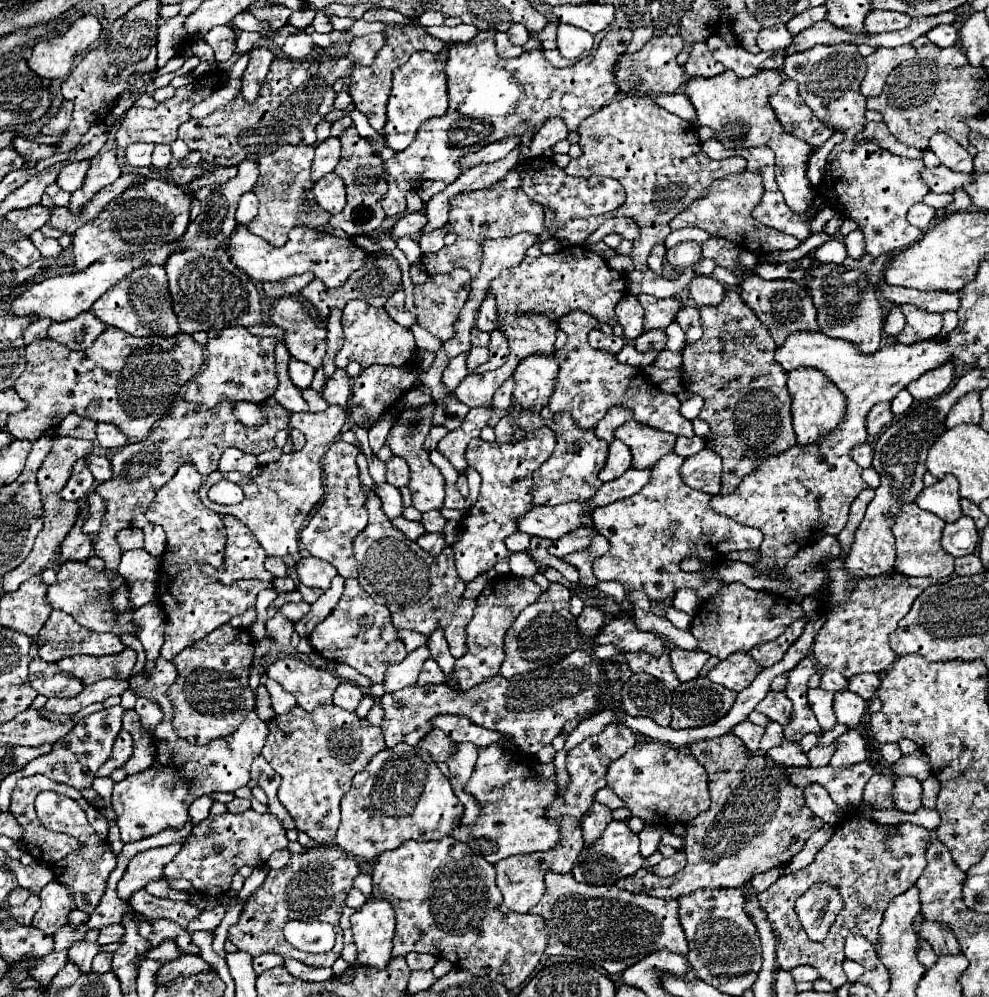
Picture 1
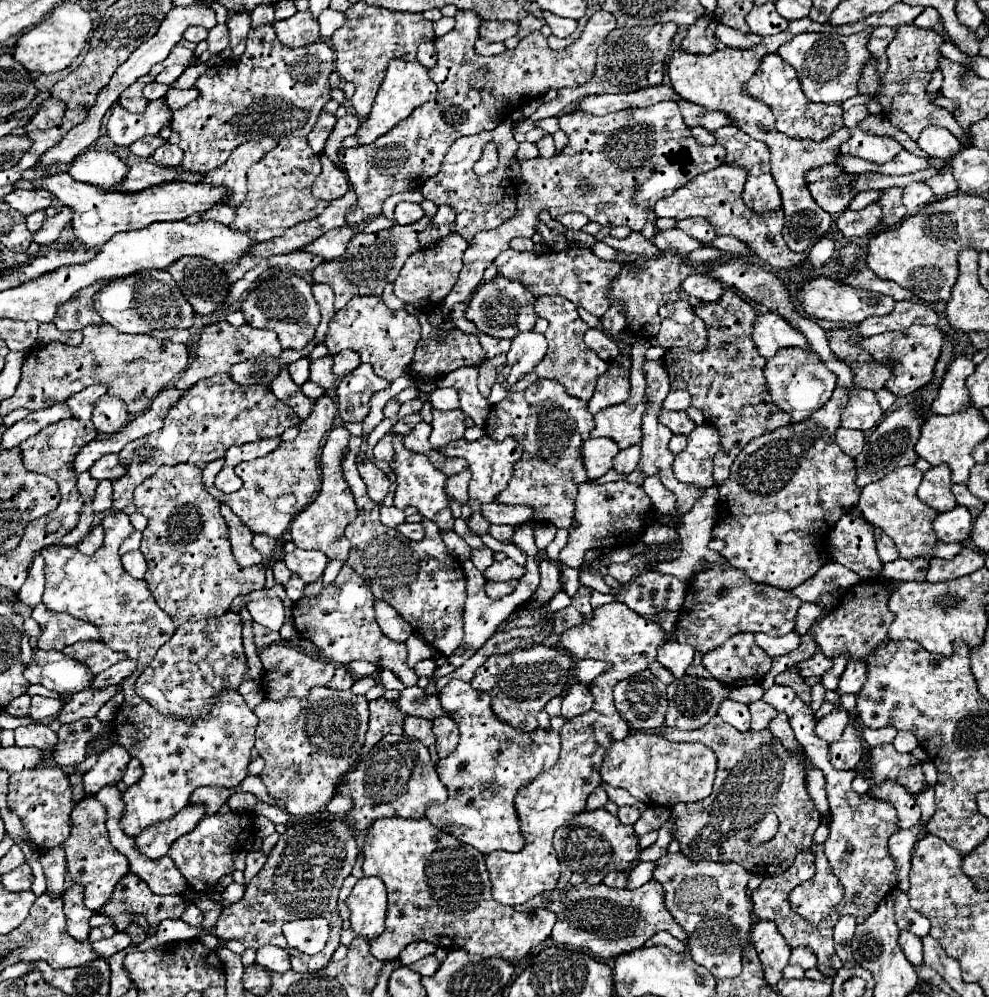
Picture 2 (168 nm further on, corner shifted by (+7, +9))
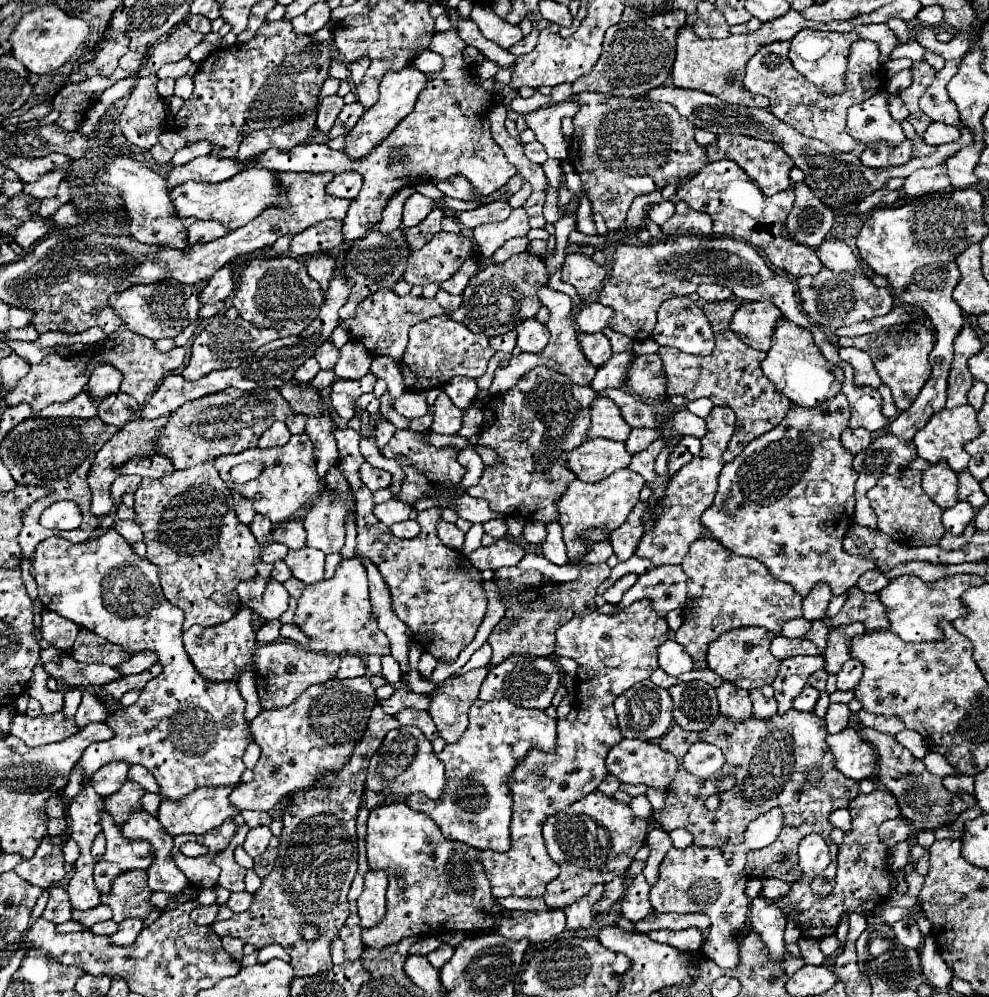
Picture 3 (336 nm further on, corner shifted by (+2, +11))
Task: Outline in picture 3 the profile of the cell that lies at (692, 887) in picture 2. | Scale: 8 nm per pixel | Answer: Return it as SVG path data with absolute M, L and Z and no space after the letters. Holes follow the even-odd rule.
M730 844L722 848L672 848L660 864L660 880L650 890L650 902L656 912L698 912L710 918L702 952L724 970L738 966L738 934L746 928L746 916L750 910L750 900L744 892L748 882L744 866L746 848L742 844Z

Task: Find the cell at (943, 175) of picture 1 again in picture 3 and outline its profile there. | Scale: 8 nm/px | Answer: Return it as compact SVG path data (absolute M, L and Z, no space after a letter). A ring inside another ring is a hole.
M904 140L900 146L896 148L890 148L886 144L872 144L868 146L862 156L860 156L860 162L868 168L890 168L890 166L902 166L906 162L912 160L912 150L914 150L914 144L912 140Z

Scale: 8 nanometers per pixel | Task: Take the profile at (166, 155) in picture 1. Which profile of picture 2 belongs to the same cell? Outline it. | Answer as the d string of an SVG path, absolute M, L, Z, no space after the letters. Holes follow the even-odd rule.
M167 142L161 148L157 148L157 152L151 156L151 160L159 166L179 166L183 162L183 150L179 146L173 146Z

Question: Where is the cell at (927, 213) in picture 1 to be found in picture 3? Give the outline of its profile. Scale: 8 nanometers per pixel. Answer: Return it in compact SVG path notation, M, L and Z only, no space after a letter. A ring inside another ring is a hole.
M946 166L920 168L912 176L908 176L904 182L904 190L908 198L918 198L930 192L940 192L948 188L950 188L950 180L946 176Z

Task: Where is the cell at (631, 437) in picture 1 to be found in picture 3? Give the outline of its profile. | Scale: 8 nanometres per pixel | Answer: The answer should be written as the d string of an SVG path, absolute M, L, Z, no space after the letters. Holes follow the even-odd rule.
M596 398L592 402L592 426L588 432L588 438L610 438L610 440L620 440L626 442L630 436L630 426L622 418L618 406L610 402L610 398Z

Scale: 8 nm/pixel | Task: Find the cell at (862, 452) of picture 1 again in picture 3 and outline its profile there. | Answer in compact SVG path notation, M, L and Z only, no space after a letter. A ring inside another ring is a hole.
M846 428L842 432L842 446L852 454L858 454L860 450L868 448L870 442L872 442L872 434L866 428Z

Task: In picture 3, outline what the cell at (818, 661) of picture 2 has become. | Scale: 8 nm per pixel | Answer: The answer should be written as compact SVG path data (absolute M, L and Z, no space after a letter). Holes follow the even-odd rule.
M790 656L782 660L778 676L772 682L776 690L774 698L778 700L778 714L786 714L792 708L792 702L806 686L808 676L824 666L826 660L822 656Z

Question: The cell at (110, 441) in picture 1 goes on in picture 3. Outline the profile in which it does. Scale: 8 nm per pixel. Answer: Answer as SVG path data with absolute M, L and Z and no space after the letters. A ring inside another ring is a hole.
M124 392L106 396L98 406L98 418L106 424L122 428L126 422L134 420L140 412L140 404Z

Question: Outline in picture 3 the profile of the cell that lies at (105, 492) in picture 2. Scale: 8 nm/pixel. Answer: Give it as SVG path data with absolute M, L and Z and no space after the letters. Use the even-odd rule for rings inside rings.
M118 476L114 480L114 484L110 486L110 496L114 500L120 500L124 494L134 494L138 484L140 484L140 480L142 478L138 478L138 476Z

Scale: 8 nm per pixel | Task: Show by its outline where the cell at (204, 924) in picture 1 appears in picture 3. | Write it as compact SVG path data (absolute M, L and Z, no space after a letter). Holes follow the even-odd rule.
M212 904L212 906L196 906L192 912L190 912L190 920L196 922L196 924L212 924L216 920L216 914L218 914L220 906Z

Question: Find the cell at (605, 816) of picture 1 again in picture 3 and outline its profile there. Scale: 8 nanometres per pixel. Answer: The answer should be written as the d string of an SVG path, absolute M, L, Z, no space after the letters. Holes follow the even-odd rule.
M608 774L608 778L602 780L602 784L598 786L598 790L600 790L602 794L606 794L606 796L614 796L614 794L618 792L618 786L620 786L620 782L618 782L614 776Z

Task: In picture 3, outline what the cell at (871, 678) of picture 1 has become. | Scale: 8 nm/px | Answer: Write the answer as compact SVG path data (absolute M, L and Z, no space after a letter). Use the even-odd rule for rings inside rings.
M858 660L846 662L842 666L842 670L836 674L836 678L838 678L838 690L844 690L844 692L854 690L858 686L860 678L862 678L862 670L864 670L864 666Z

